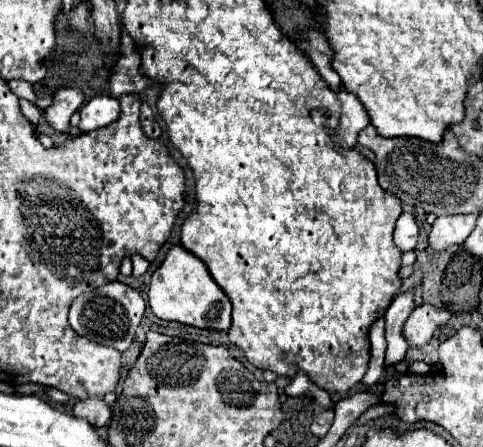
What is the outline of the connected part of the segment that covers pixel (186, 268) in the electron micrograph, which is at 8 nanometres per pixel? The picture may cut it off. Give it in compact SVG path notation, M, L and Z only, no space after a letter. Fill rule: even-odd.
M172 247L164 263L154 271L148 289L148 305L158 319L178 321L200 329L228 331L232 323L232 305L226 293L216 285L216 281L212 281L206 265L192 253L184 251L184 247Z

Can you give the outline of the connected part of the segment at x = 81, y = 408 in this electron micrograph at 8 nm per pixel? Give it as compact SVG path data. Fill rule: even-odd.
M90 397L90 399L84 399L84 401L76 401L72 413L76 417L84 417L96 429L104 427L110 421L110 417L112 417L110 407L102 399L96 399L96 397Z

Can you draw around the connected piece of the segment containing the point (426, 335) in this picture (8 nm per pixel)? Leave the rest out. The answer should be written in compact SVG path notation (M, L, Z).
M424 303L418 309L414 309L414 313L408 317L404 325L404 337L408 341L408 347L412 349L424 347L432 339L434 331L442 327L450 317L452 317L452 309L448 305L436 307Z

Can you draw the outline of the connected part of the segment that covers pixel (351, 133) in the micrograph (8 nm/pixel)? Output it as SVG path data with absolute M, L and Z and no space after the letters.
M346 95L346 105L344 105L344 111L340 113L340 123L336 127L338 145L344 149L352 149L356 145L356 137L360 129L364 129L366 125L368 125L366 109L356 97Z

